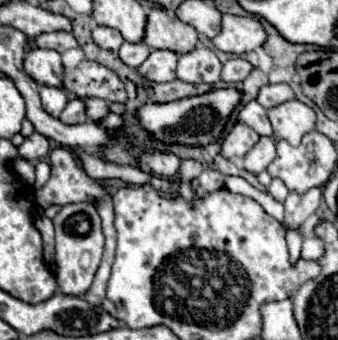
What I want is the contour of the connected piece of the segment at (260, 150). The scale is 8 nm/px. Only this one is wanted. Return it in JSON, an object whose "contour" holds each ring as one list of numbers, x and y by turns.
{"contour":[[261,136,259,142,245,154,243,168,253,172,253,174,259,174,261,170,265,170,275,158,275,144,277,144,275,138]]}

